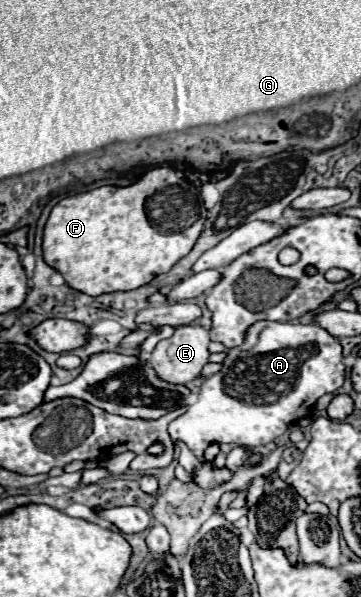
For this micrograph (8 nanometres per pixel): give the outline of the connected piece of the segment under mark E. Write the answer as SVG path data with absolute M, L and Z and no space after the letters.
M189 324L189 326L179 326L175 328L173 336L167 340L161 340L153 354L151 354L151 366L155 372L173 384L187 384L191 380L197 380L201 376L203 366L209 362L209 330L205 330L201 324Z

